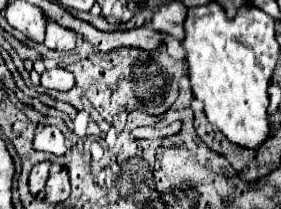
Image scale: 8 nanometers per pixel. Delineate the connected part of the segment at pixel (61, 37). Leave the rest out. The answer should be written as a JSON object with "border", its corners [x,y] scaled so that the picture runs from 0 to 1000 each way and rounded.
{"border":[[[167,105],[167,172],[160,172],[160,220],[174,239],[253,239],[274,211],[274,163],[196,115]]]}

